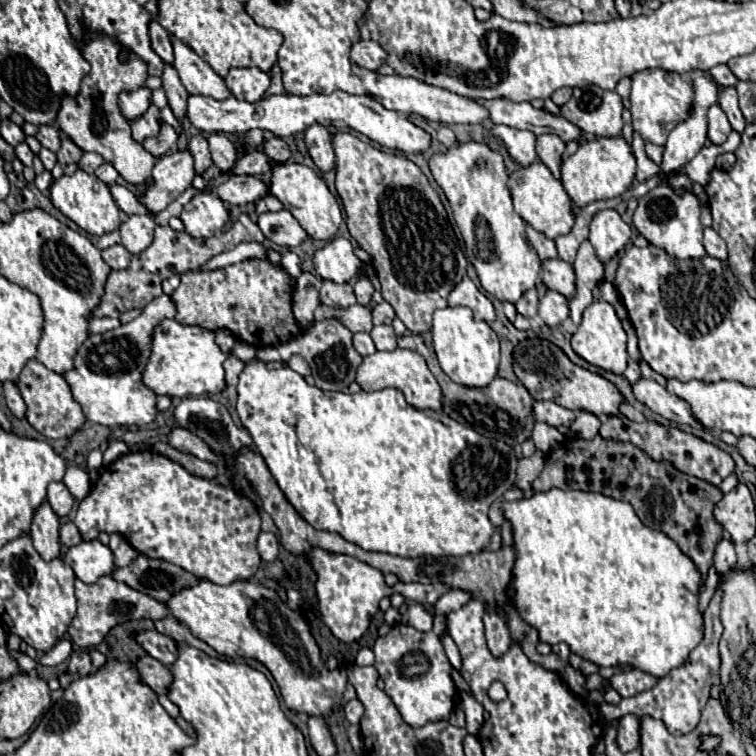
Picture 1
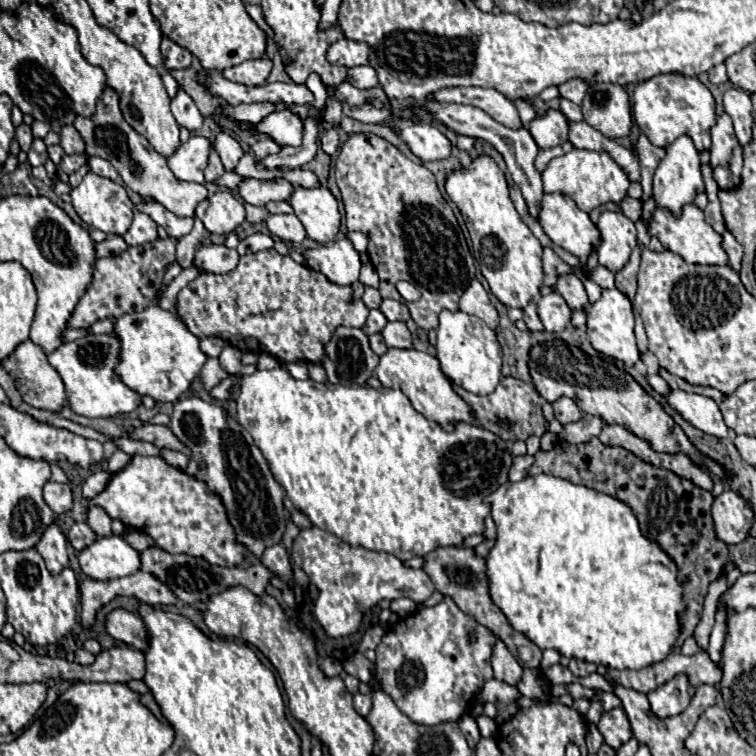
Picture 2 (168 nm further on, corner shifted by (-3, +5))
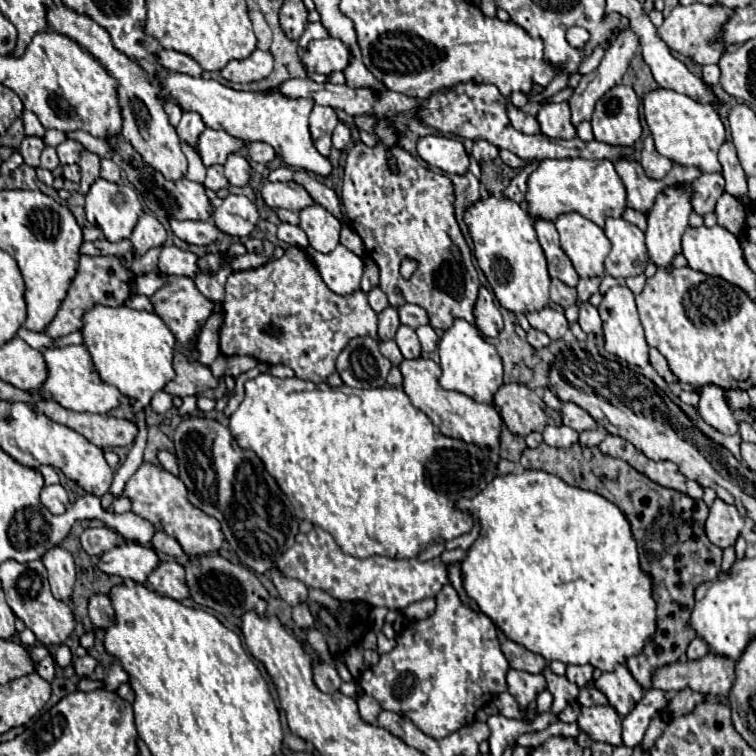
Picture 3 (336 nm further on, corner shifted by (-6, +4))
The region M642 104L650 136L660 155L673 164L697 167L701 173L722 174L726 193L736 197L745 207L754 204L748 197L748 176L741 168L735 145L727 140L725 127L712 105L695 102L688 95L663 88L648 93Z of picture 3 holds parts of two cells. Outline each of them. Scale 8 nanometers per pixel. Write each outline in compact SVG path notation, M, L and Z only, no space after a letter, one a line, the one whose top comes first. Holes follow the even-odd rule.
M663 88L648 93L642 104L644 117L651 130L650 136L660 155L667 157L673 164L697 167L701 173L722 174L718 152L727 140L727 133L712 105L695 102L688 95Z
M725 140L723 142L723 146L719 148L718 161L722 167L725 192L732 195L732 197L736 197L745 207L754 204L754 201L748 197L748 176L741 168L737 151L732 141Z

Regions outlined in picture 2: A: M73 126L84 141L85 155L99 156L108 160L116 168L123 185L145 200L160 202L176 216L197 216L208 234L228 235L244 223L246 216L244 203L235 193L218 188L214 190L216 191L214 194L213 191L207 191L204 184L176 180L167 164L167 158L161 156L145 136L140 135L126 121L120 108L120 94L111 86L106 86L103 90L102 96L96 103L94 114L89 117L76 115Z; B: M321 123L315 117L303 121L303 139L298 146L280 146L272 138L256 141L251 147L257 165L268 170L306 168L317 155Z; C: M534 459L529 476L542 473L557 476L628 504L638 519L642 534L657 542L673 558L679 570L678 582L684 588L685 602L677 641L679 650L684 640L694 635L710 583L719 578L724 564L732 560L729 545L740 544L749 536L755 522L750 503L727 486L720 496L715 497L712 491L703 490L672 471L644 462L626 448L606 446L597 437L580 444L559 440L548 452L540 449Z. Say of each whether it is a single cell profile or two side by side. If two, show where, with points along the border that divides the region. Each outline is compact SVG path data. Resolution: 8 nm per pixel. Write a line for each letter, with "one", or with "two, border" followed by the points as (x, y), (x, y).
A: two, border (210, 192), (194, 208), (195, 215)
B: two, border (282, 146), (277, 153), (268, 154), (256, 160)
C: two, border (715, 497), (710, 507), (713, 528), (715, 533), (728, 545)

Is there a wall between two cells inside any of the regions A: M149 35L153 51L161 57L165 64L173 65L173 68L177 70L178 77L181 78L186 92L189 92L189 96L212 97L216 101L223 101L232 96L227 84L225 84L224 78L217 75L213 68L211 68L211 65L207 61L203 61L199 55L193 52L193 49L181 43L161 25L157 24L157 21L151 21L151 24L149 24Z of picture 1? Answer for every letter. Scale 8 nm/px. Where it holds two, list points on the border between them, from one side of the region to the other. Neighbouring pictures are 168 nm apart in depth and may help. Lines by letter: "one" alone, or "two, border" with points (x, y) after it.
A: two, border (170, 35), (174, 56), (172, 64)

